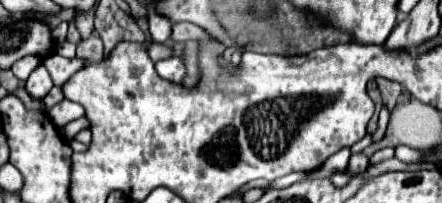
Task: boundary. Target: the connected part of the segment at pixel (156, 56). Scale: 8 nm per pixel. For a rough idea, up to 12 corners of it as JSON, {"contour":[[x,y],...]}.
{"contour":[[150,45],[148,55],[156,63],[172,57],[174,51],[168,45]]}

